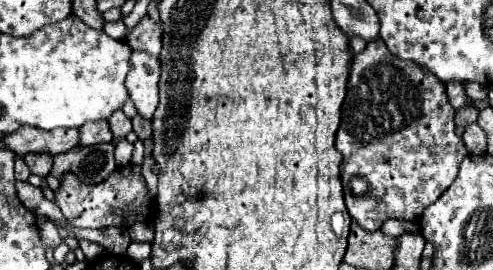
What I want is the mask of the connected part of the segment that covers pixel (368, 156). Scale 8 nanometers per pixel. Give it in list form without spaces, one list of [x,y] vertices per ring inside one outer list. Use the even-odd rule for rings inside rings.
[[[380,38],[368,42],[360,54],[352,56],[348,92],[342,104],[342,122],[336,132],[336,150],[344,156],[340,164],[340,178],[344,184],[346,208],[352,220],[356,220],[364,230],[374,232],[388,218],[410,222],[420,218],[422,210],[456,180],[458,166],[468,154],[462,138],[456,136],[454,114],[456,112],[446,98],[444,84],[438,78],[424,74],[424,70],[414,62],[404,62],[392,56]],[[352,182],[368,184],[366,192],[354,194],[354,190],[348,188]]]

